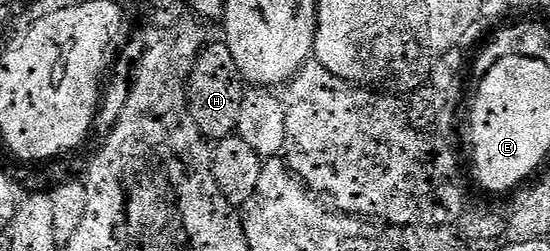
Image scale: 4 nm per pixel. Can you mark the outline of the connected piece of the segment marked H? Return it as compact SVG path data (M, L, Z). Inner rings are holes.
M226 44L210 45L199 54L189 82L189 98L192 115L196 119L199 132L203 134L204 138L218 143L223 138L232 136L238 130L244 92L245 82L243 76L237 71L237 63L231 52L227 50Z

